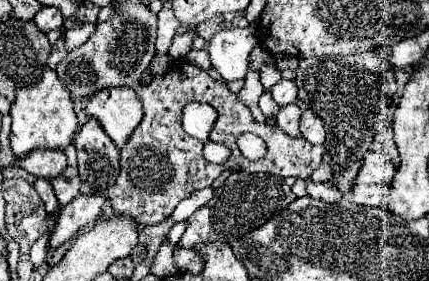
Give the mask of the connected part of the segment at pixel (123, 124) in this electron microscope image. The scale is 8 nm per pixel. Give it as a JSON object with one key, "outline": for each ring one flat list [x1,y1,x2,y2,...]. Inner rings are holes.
{"outline":[[133,88,101,90,89,98,85,110,87,116,95,116,95,120,99,120,117,148,123,148,123,144,127,144,131,132,143,118,141,100,133,92]]}

